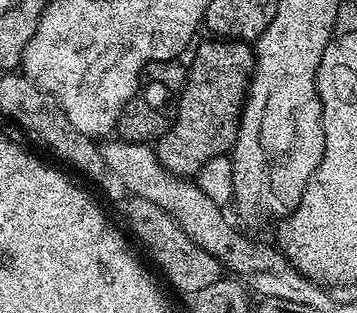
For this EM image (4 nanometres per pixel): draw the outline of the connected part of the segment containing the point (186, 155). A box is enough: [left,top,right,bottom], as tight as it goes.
[155,39,255,177]

